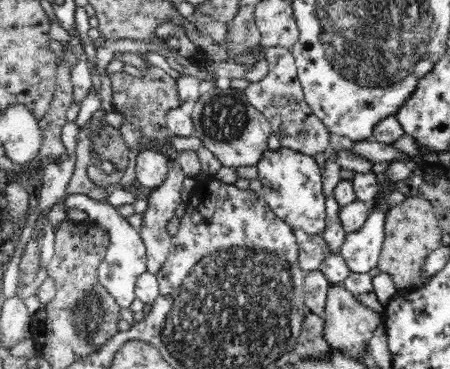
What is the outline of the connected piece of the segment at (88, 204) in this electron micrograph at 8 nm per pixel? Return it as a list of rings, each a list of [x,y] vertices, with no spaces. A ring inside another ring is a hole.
[[[72,194],[65,200],[66,208],[79,208],[88,213],[91,224],[98,225],[100,229],[110,237],[107,253],[98,267],[98,282],[104,290],[108,291],[119,306],[130,308],[130,304],[136,298],[134,295],[134,282],[136,278],[146,271],[146,247],[140,239],[140,231],[124,221],[116,209],[110,204],[102,204],[84,196],[84,194]]]

